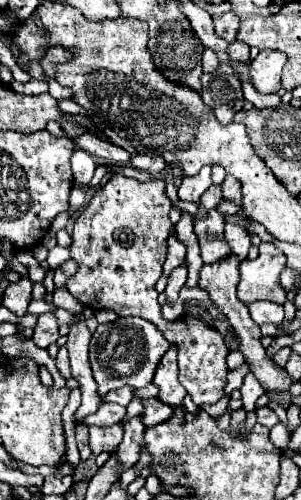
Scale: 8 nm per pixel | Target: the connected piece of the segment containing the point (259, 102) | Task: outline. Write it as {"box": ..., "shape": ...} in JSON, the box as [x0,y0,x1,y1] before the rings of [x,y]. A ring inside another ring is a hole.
{"box":[233,64,281,108],"shape":[[[233,64],[233,68],[241,74],[241,80],[243,80],[243,94],[245,94],[245,100],[249,100],[255,108],[275,108],[281,104],[281,98],[277,94],[257,94],[257,90],[253,90],[253,84],[249,82],[249,64],[243,68],[243,66],[237,66]]]}

